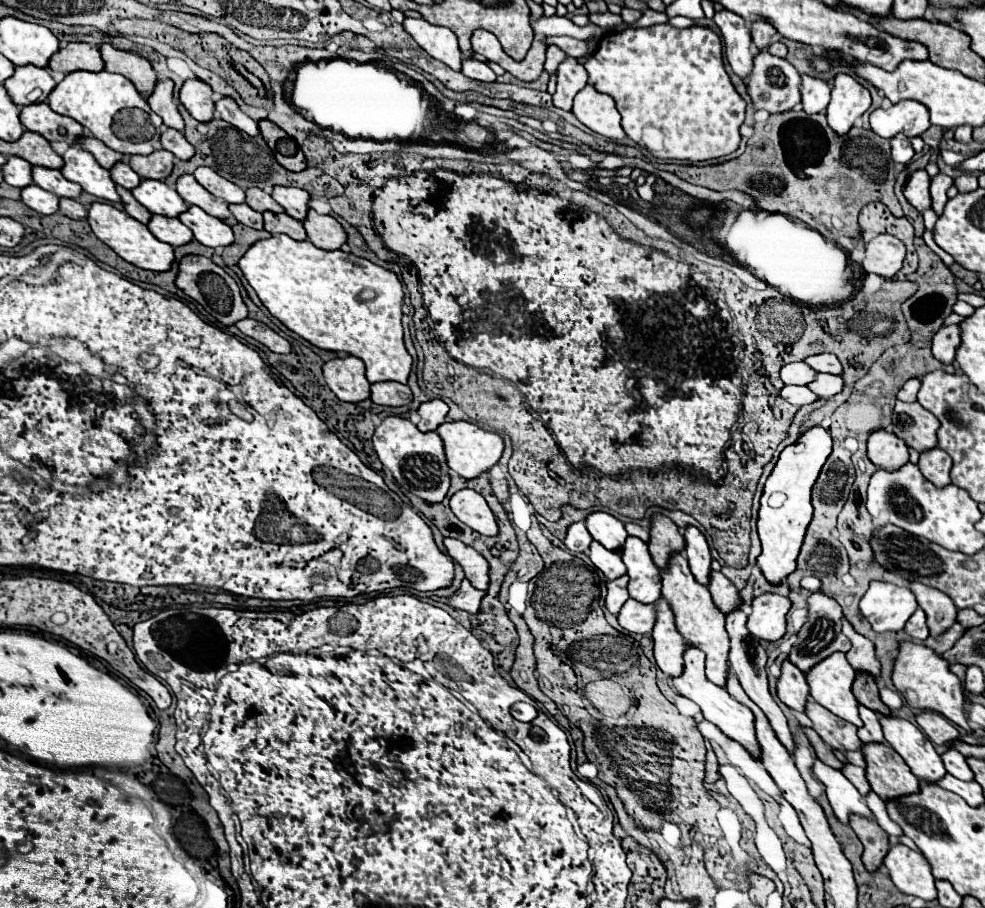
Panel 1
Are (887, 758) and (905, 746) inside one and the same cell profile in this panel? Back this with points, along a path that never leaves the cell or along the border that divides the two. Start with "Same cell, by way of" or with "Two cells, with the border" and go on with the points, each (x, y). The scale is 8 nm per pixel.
Two cells, with the border (885, 741), (890, 743), (891, 747), (902, 756), (907, 767), (910, 767), (910, 770), (919, 780)

